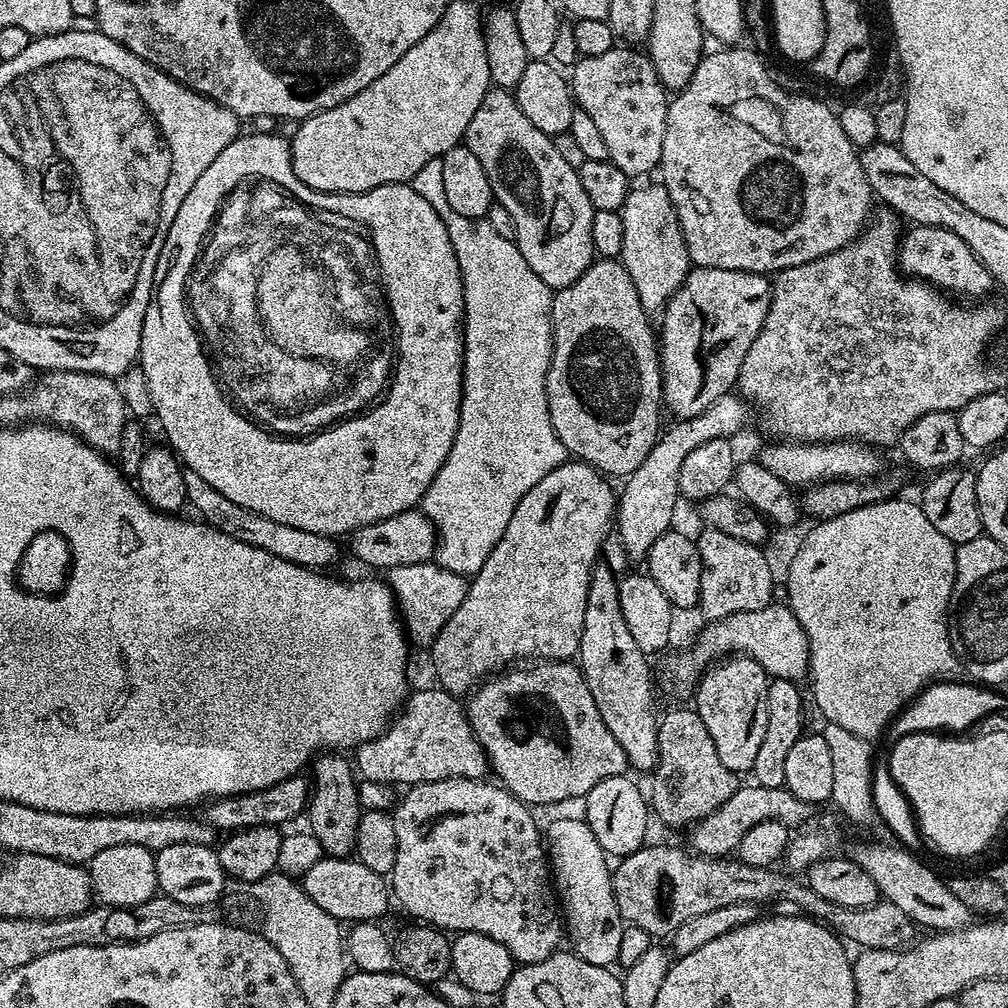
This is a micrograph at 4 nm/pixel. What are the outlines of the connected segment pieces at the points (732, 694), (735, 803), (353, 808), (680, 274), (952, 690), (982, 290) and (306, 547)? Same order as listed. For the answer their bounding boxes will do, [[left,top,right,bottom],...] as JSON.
[[694,654,769,773],[691,782,814,858],[306,754,362,858],[618,183,690,318],[888,680,1006,741],[898,224,994,298],[184,471,341,570]]

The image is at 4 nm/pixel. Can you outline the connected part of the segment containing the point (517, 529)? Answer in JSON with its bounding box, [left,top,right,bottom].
[430,462,618,698]

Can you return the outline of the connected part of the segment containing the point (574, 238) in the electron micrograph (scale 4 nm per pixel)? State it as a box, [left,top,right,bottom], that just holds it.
[462,88,594,290]

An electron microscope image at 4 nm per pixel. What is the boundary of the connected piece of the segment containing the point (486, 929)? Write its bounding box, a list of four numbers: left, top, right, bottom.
[390,776,566,965]

